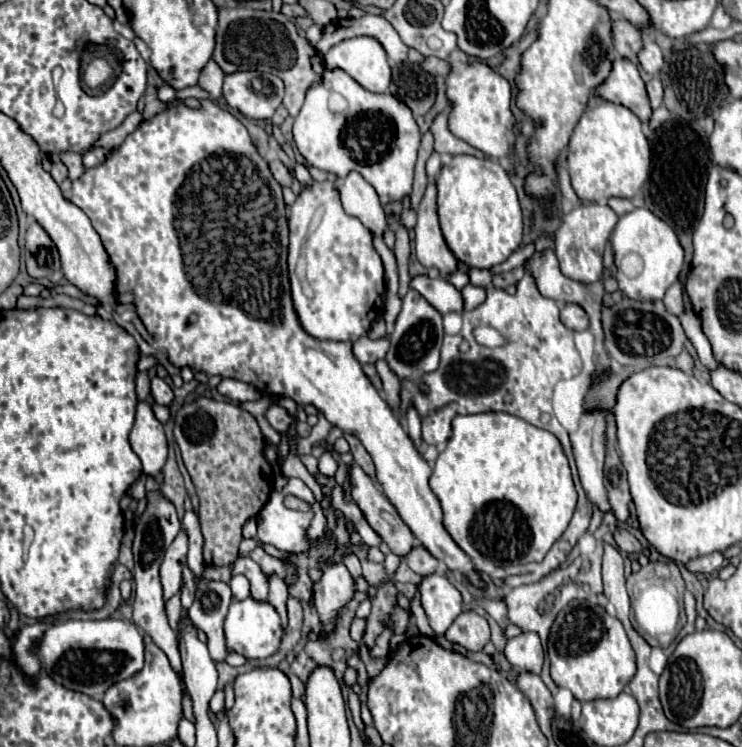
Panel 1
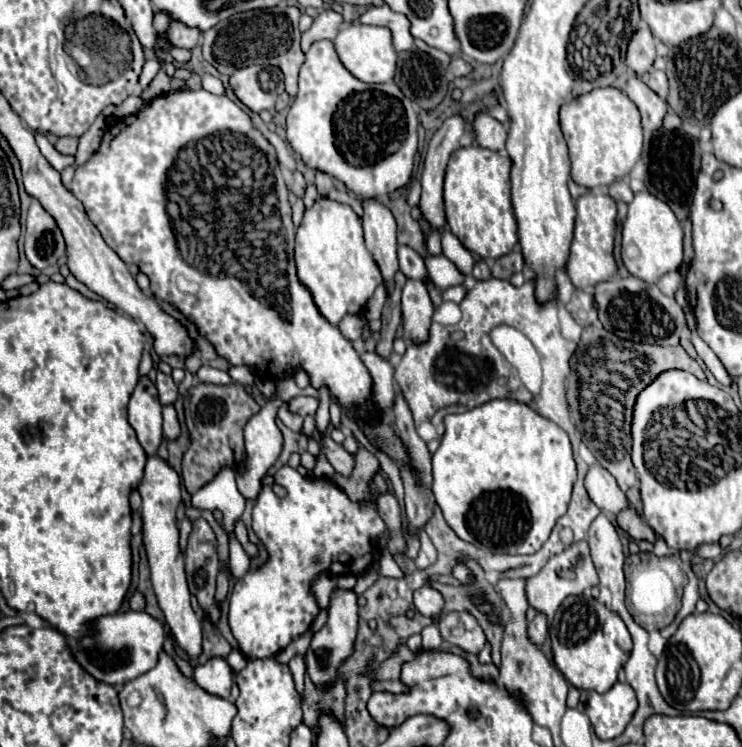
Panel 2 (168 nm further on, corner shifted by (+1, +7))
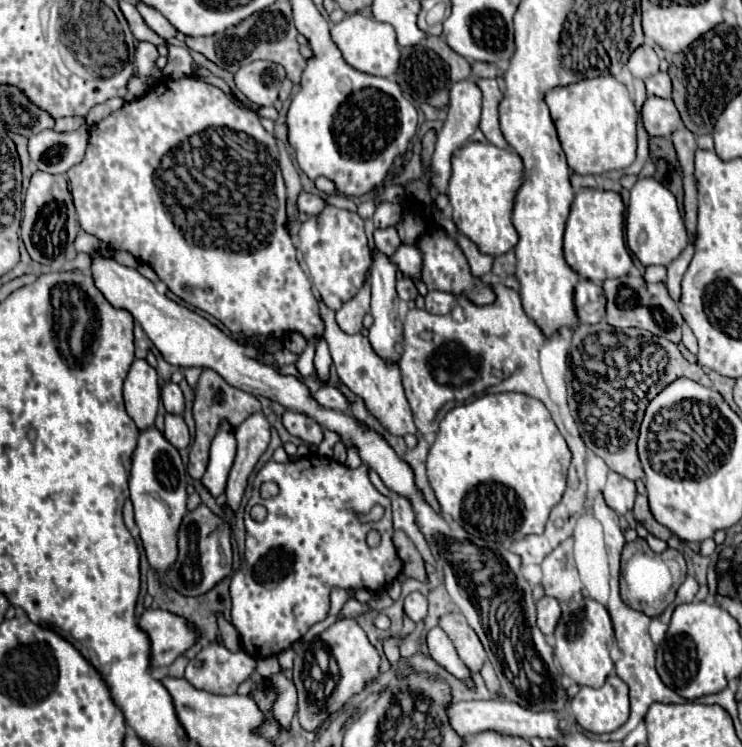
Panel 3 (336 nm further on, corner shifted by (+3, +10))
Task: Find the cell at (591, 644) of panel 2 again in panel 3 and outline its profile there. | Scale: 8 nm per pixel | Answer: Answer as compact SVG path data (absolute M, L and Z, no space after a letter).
M595 599L569 601L563 605L563 615L555 629L555 659L559 661L563 673L579 685L601 687L609 673L613 671L613 661L609 657L613 645L613 623L609 611Z

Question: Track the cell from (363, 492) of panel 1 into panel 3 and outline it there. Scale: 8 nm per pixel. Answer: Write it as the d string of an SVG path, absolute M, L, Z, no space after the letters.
M287 411L283 415L283 425L287 427L287 431L291 435L303 439L309 445L319 445L323 441L323 427L309 415L303 415L297 411Z

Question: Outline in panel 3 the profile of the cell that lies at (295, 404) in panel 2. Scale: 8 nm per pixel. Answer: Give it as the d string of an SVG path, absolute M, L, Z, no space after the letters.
M323 385L319 391L315 391L313 399L325 409L335 409L335 411L347 411L349 409L347 397L339 389L335 389L331 385Z

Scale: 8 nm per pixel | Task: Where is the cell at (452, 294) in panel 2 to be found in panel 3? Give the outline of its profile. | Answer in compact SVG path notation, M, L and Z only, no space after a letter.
M429 291L427 297L425 297L425 309L429 313L445 315L445 313L449 313L453 301L455 301L453 293L447 293L447 291Z

